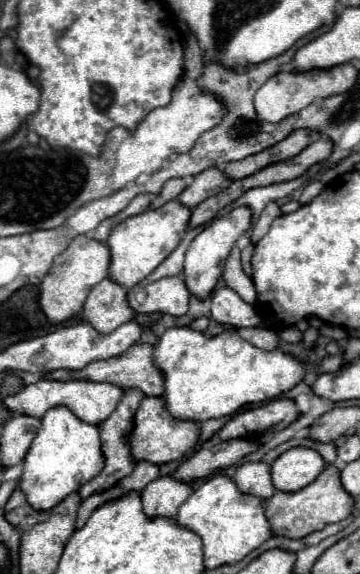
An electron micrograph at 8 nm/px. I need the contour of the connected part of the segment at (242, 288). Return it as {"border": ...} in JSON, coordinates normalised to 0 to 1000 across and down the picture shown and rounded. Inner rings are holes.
{"border":[[[653,430],[625,458],[625,472],[619,472],[619,486],[625,486],[625,497],[636,503],[647,503],[681,528],[703,531],[714,524],[714,514],[708,514],[708,497],[697,490],[697,483],[686,483],[669,469],[669,455],[664,455],[664,434]]]}

